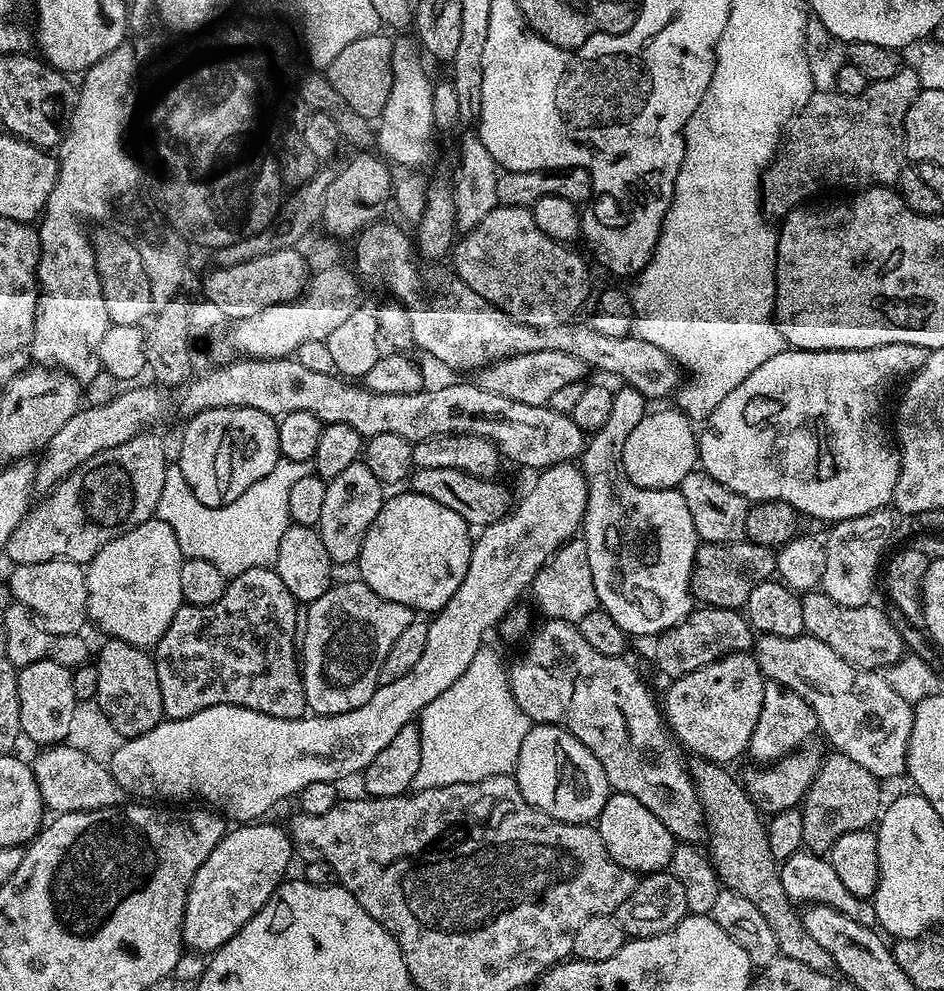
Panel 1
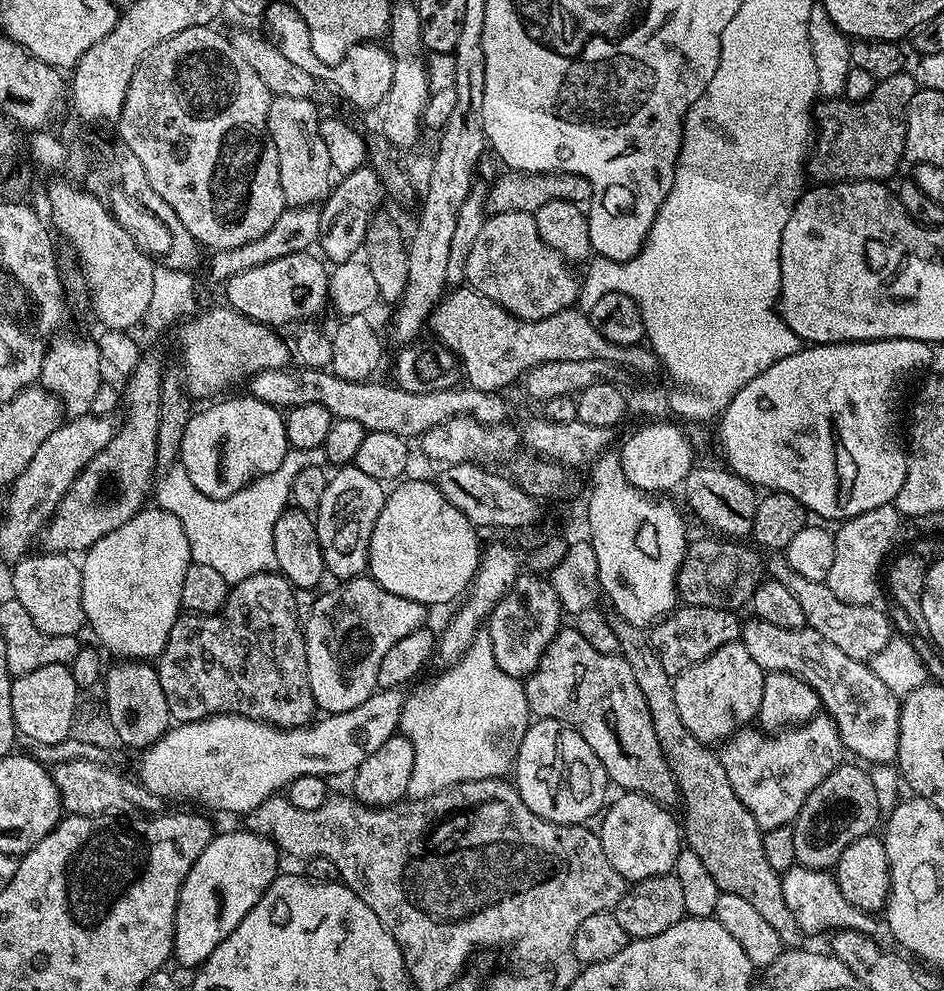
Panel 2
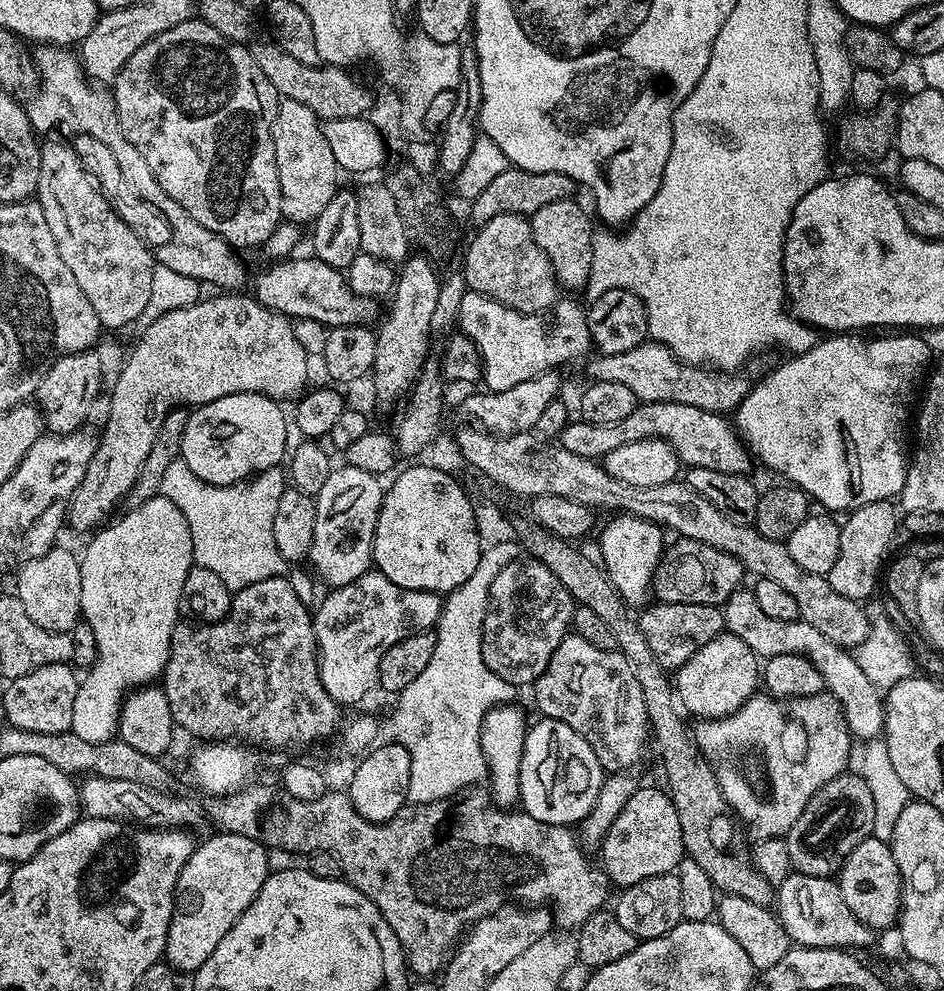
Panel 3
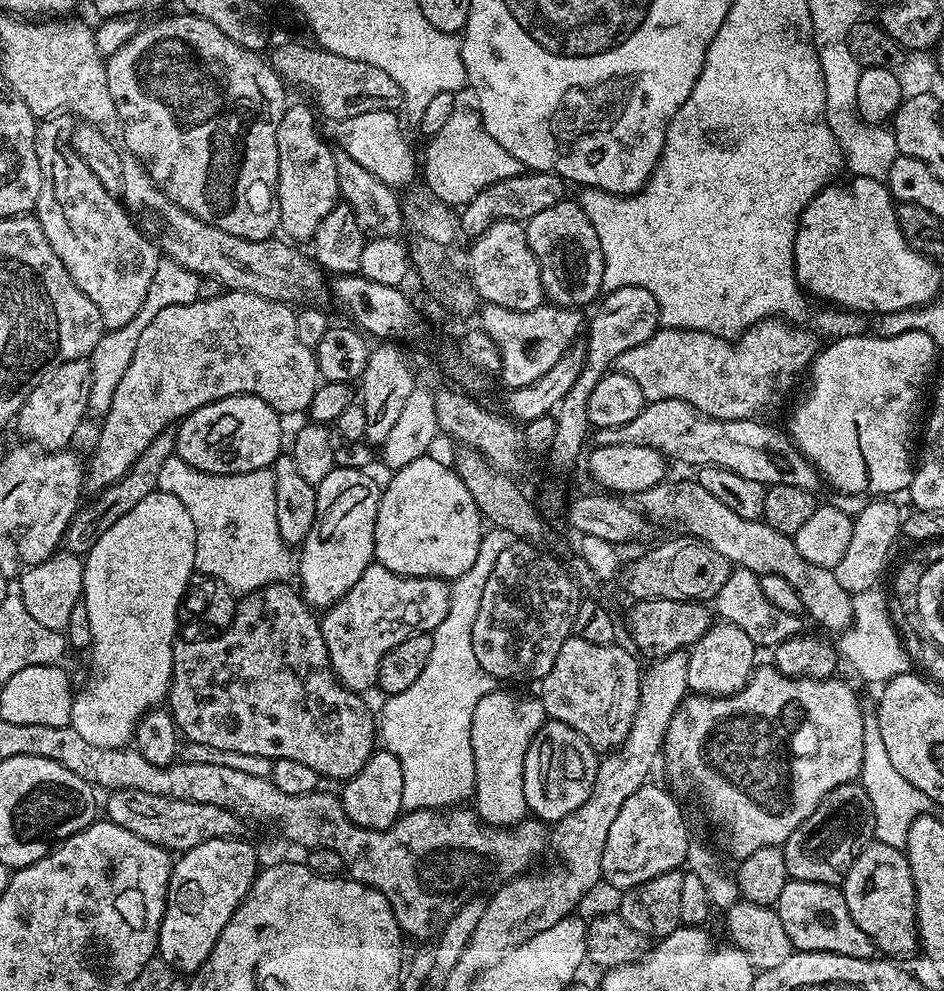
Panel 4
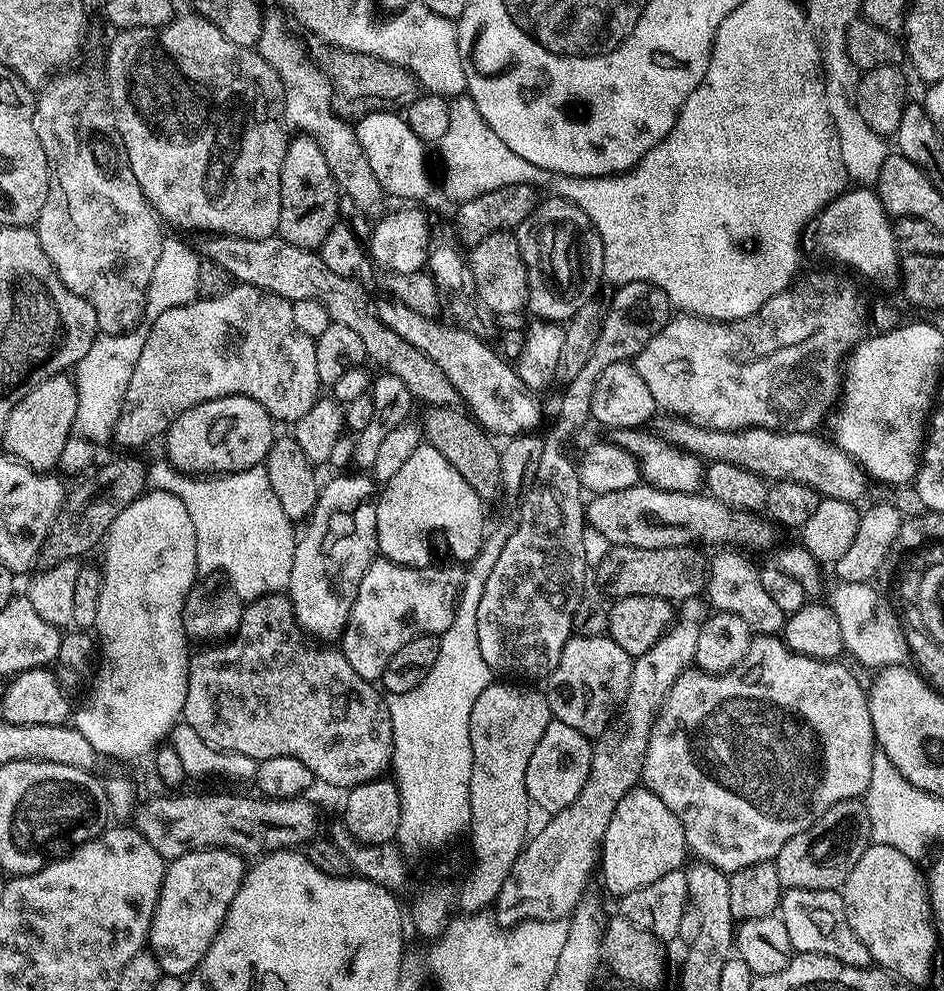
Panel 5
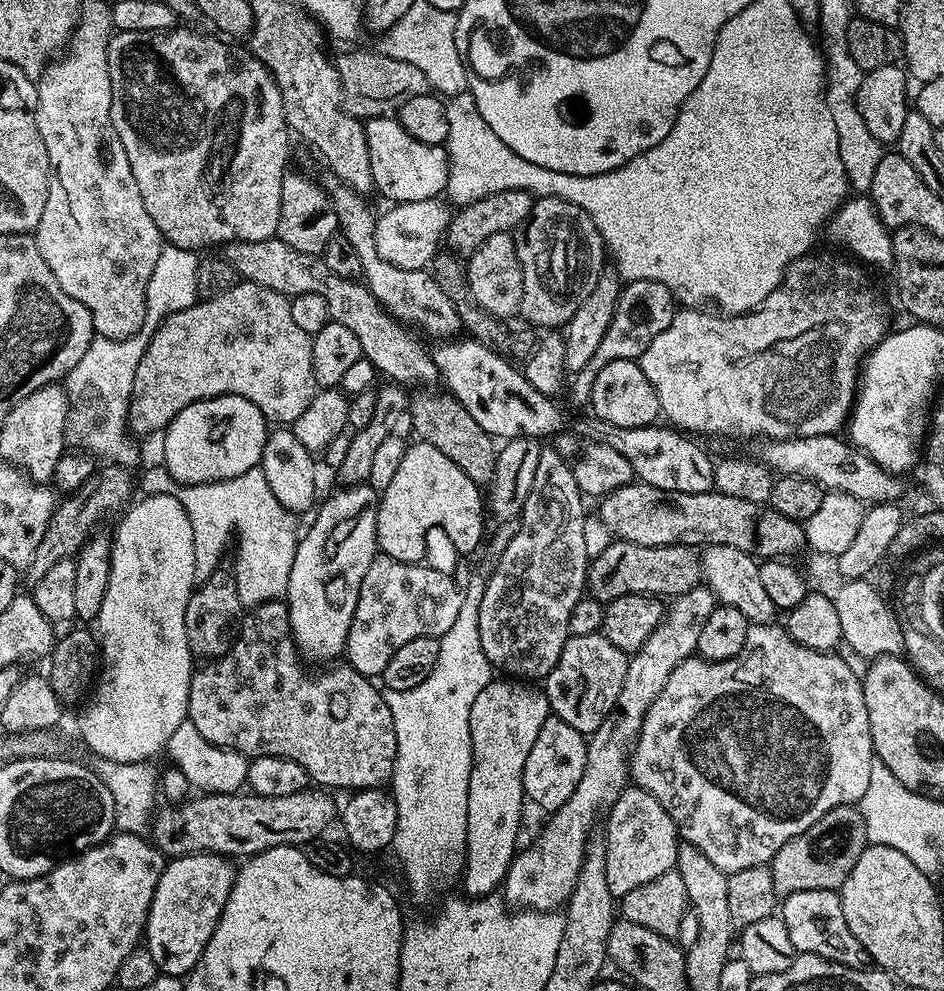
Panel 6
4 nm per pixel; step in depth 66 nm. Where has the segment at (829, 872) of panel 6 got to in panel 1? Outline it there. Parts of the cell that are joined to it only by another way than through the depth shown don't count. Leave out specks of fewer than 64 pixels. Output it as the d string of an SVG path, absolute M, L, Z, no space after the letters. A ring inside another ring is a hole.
M832 750L820 762L814 782L808 788L802 801L802 838L804 848L809 852L826 854L850 830L872 828L882 811L880 804L881 781L870 770L858 766L858 762L846 758L846 754Z

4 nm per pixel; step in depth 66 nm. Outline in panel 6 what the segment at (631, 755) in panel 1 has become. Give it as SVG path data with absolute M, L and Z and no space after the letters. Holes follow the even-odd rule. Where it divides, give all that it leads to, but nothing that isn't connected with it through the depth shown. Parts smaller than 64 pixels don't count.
M602 634L569 636L564 644L562 654L554 666L554 670L550 670L550 674L544 677L542 681L542 689L545 695L548 696L551 711L562 722L574 726L574 730L585 734L596 732L598 726L602 726L608 716L616 711L618 694L622 694L622 682L626 682L628 661L629 657L626 653L618 650L618 646L614 646L614 642L610 642Z

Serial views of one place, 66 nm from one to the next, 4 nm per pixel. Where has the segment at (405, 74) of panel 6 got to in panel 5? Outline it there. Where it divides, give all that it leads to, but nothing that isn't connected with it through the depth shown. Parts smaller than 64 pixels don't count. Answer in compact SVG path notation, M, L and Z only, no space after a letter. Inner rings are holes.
M323 42L315 46L313 52L311 49L310 59L331 82L332 108L337 116L357 120L366 113L402 108L410 104L418 94L416 80L405 68L397 64Z

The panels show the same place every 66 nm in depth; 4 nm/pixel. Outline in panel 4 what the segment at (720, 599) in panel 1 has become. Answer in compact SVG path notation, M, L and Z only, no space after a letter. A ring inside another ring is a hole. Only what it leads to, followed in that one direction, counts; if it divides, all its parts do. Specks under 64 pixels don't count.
M676 534L673 540L664 540L657 548L640 556L628 569L624 568L624 588L637 600L687 600L708 602L730 578L733 565L729 564L714 546L687 534Z

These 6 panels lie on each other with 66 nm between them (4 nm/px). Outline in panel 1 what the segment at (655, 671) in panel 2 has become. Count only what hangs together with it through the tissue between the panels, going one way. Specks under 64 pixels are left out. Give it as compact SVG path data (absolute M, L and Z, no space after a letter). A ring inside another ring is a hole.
M693 759L690 771L704 811L706 845L708 844L706 855L721 885L725 889L736 891L754 904L755 909L770 925L774 938L778 938L780 956L802 962L812 970L831 973L834 965L830 954L818 946L813 935L807 933L801 913L786 894L786 890L782 890L778 862L774 854L770 854L770 842L766 842L768 830L765 821L760 809L748 797L747 788L728 773L729 769L725 765L716 764L713 760Z

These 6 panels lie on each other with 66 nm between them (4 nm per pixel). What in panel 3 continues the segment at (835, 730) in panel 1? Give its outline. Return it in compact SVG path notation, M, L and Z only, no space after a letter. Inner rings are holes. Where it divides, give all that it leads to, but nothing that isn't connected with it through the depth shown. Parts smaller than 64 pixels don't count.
M741 590L734 593L727 602L722 605L724 609L724 627L733 632L750 650L754 650L757 657L767 658L780 654L798 654L804 656L822 674L827 691L835 697L844 711L844 717L848 723L848 731L857 741L872 740L884 731L884 702L885 697L881 689L874 682L870 682L862 672L856 661L855 655L847 648L840 648L826 634L814 630L810 622L805 620L791 620L781 622L779 618L770 618L758 606L758 598L754 598L751 590Z

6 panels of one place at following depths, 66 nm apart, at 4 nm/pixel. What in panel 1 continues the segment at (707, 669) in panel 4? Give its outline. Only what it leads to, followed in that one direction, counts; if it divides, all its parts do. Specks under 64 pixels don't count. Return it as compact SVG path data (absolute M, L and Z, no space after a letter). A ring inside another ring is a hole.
M735 652L729 656L724 656L721 660L710 662L710 666L702 666L690 674L675 677L675 679L669 683L672 685L668 688L668 697L666 697L665 700L662 700L662 712L666 717L667 727L670 729L673 737L675 737L675 739L679 741L689 753L691 753L690 751L693 752L691 754L693 757L701 760L713 760L716 764L722 764L725 766L731 765L731 760L738 759L740 755L743 757L745 753L747 753L748 743L754 734L754 726L758 726L758 714L762 714L762 694L764 693L765 683L764 675L758 666L755 655L749 654L748 652Z

